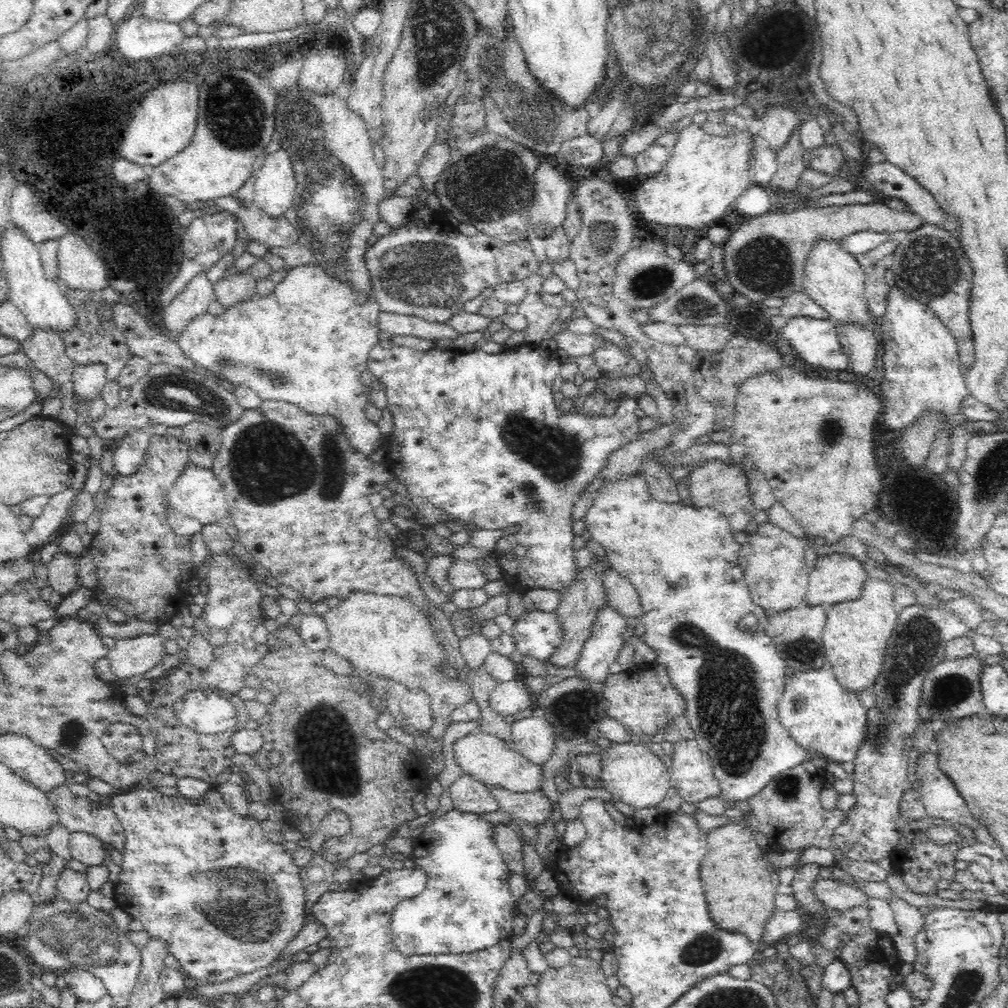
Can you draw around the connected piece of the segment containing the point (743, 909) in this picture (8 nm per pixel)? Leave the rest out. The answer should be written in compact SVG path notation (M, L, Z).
M729 823L707 834L707 853L700 866L700 880L714 923L720 929L742 933L750 943L756 944L760 942L766 923L775 911L777 894L764 854L746 825Z

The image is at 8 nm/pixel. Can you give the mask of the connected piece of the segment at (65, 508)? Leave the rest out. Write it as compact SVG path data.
M68 487L49 497L41 515L33 519L31 528L25 532L25 539L30 546L41 548L47 543L58 541L54 532L69 518L76 494L78 491Z

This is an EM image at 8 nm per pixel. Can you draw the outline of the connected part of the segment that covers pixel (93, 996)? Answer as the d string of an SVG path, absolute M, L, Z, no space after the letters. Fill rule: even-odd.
M72 968L64 973L64 977L67 986L70 990L73 990L78 1001L96 1002L107 994L103 980L86 970Z

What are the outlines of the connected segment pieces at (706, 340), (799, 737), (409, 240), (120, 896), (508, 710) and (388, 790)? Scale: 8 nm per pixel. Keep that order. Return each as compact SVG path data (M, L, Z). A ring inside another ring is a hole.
M678 325L679 331L684 335L686 343L695 351L722 350L726 346L728 339L732 336L724 326L708 326L708 325Z
M827 659L824 660L822 668L812 668L806 672L795 670L794 674L785 681L785 692L778 704L780 722L790 731L790 735L803 750L811 752L811 757L818 755L840 764L856 760L858 748L864 742L866 713L867 710L860 703L860 698L841 686L834 675L832 664Z
M416 197L410 200L414 206L410 222L406 226L390 229L388 234L370 245L364 255L372 294L382 311L422 317L430 322L445 324L451 316L464 311L463 306L467 300L480 295L486 288L514 281L523 282L526 278L539 274L540 263L527 238L515 243L504 243L481 232L466 236L448 222L446 214L434 214L424 201Z
M140 786L128 790L110 798L111 809L115 812L118 820L123 826L125 836L123 859L121 862L122 871L119 874L118 883L114 888L113 900L117 907L127 912L131 918L140 920L143 930L148 932L149 938L159 938L166 943L167 954L172 954L182 965L184 972L194 978L198 984L218 984L228 982L236 976L256 972L260 968L268 967L285 950L287 944L294 940L294 937L305 925L305 887L301 879L298 866L295 865L292 853L286 852L283 843L271 842L258 821L247 816L236 814L230 805L224 800L222 793L213 786L203 796L203 803L193 802L190 797L184 795L169 796L154 787Z
M520 680L502 682L494 688L489 699L489 708L501 717L516 714L528 707L534 707L534 695Z
M280 627L275 634L277 640L270 652L252 668L255 677L261 681L271 680L280 687L280 694L267 705L270 722L258 726L264 744L253 758L268 773L273 789L272 798L282 806L283 822L293 825L304 838L318 830L322 818L330 810L341 810L348 815L351 820L350 832L327 838L318 850L328 862L346 861L358 852L366 852L372 846L381 844L386 837L394 836L400 825L418 816L411 802L416 794L414 790L422 790L424 782L408 782L416 772L410 772L408 764L402 768L402 754L410 750L376 725L379 713L370 705L372 692L364 692L368 685L363 675L335 675L323 664L323 652L312 651L293 628ZM271 751L282 754L282 764L274 766L269 762L268 754Z

